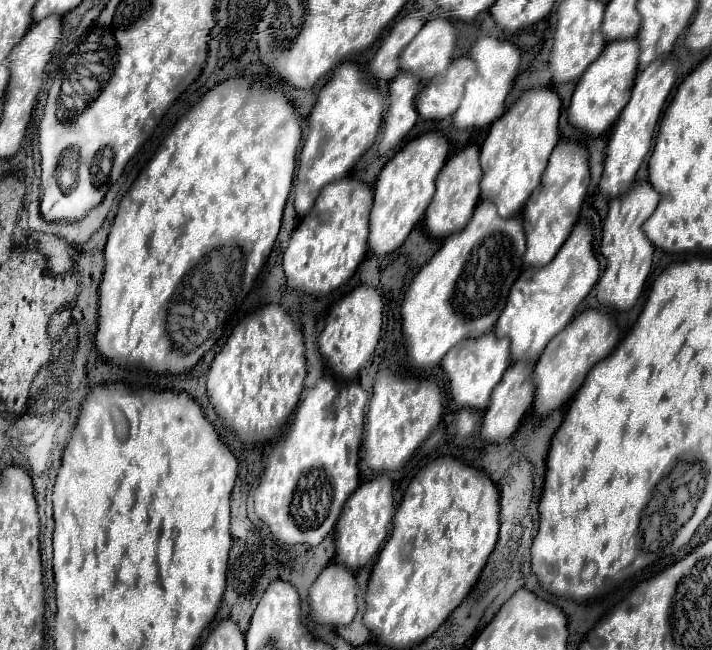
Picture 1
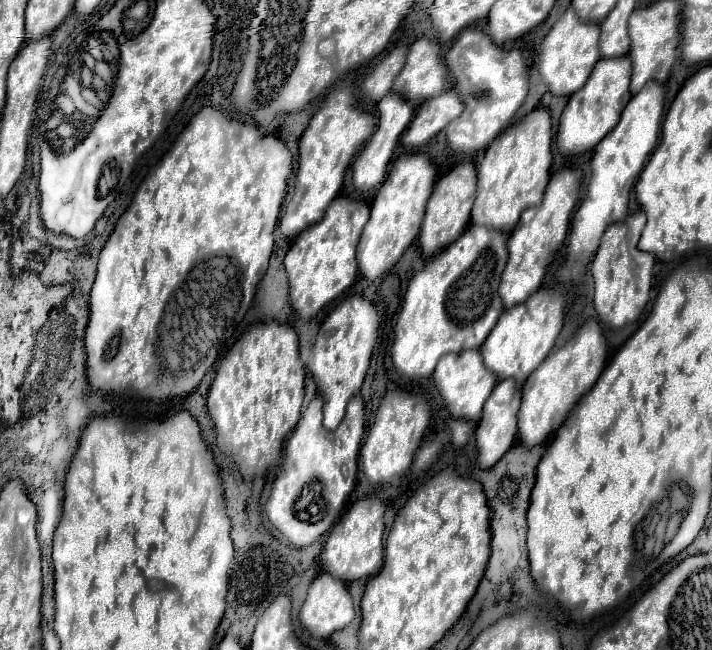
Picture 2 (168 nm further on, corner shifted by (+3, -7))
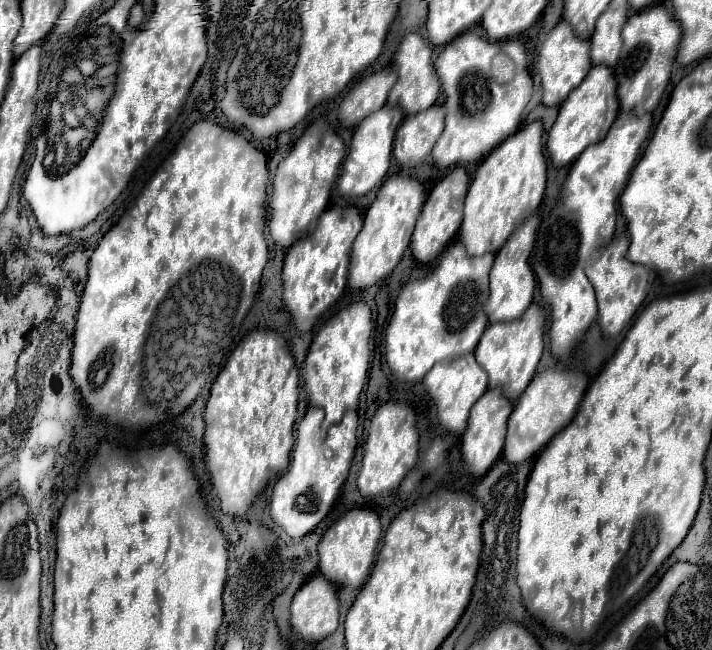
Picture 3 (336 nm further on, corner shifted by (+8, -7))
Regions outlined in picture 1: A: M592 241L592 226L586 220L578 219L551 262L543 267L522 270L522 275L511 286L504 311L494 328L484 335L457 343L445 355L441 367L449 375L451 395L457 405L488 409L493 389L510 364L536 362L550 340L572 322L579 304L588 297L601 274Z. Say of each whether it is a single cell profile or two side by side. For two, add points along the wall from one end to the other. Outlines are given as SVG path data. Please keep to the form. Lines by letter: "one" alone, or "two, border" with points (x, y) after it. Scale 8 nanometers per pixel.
A: two, border (493, 329), (496, 336), (505, 337), (509, 341), (509, 360), (511, 362)

